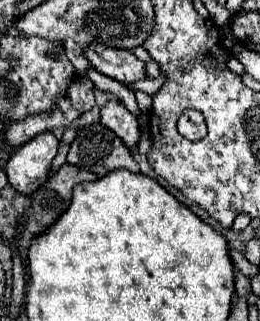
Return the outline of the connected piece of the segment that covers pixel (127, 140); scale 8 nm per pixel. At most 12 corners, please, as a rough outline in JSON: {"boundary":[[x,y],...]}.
{"boundary":[[121,101],[101,109],[109,127],[133,153],[139,143],[137,117]]}

